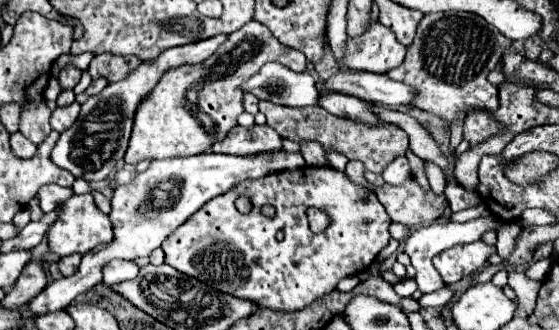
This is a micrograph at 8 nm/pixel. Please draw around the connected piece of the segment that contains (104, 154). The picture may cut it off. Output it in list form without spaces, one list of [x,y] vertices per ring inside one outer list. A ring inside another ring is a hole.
[[[220,34],[220,36],[192,42],[186,46],[168,48],[152,60],[144,60],[134,72],[130,72],[122,80],[108,84],[100,94],[88,98],[82,104],[82,112],[80,112],[78,120],[74,122],[72,128],[68,128],[66,132],[60,134],[56,146],[50,154],[50,160],[58,168],[68,170],[74,178],[84,178],[86,182],[96,182],[96,180],[108,178],[108,174],[114,170],[116,162],[120,158],[124,158],[124,152],[126,152],[128,140],[130,140],[130,132],[132,132],[132,124],[134,124],[136,108],[140,106],[140,102],[144,98],[150,96],[150,92],[160,82],[164,72],[184,66],[184,64],[198,64],[198,62],[206,60],[224,40],[226,40],[226,36]]]

